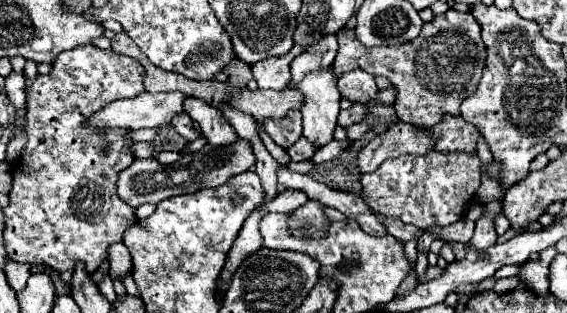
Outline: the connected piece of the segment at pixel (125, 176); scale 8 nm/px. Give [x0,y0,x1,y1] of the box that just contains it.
[118,139,256,207]

